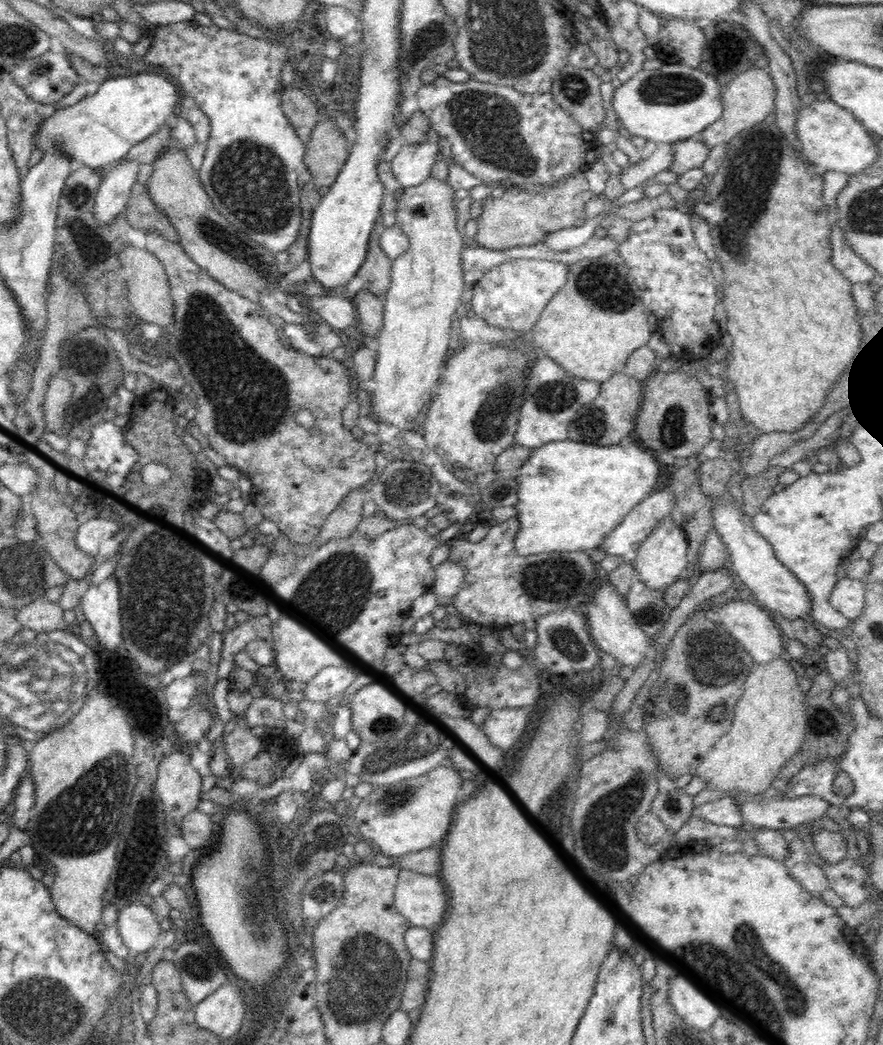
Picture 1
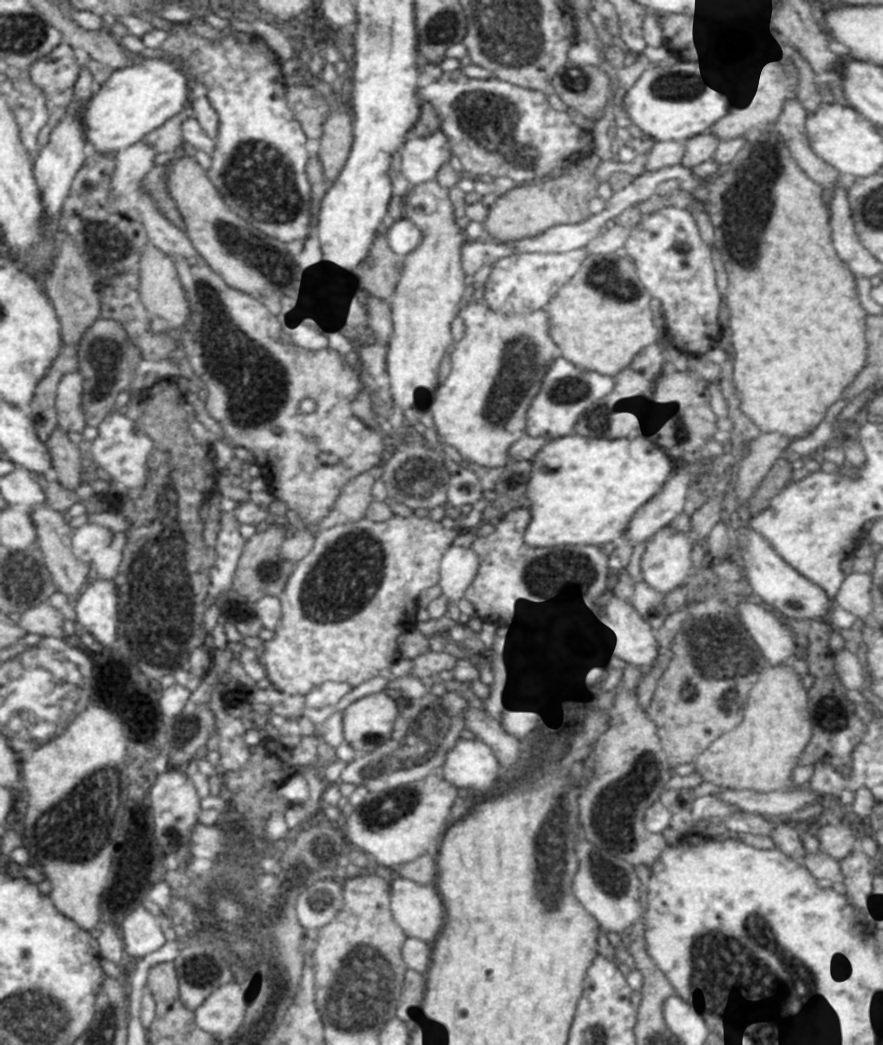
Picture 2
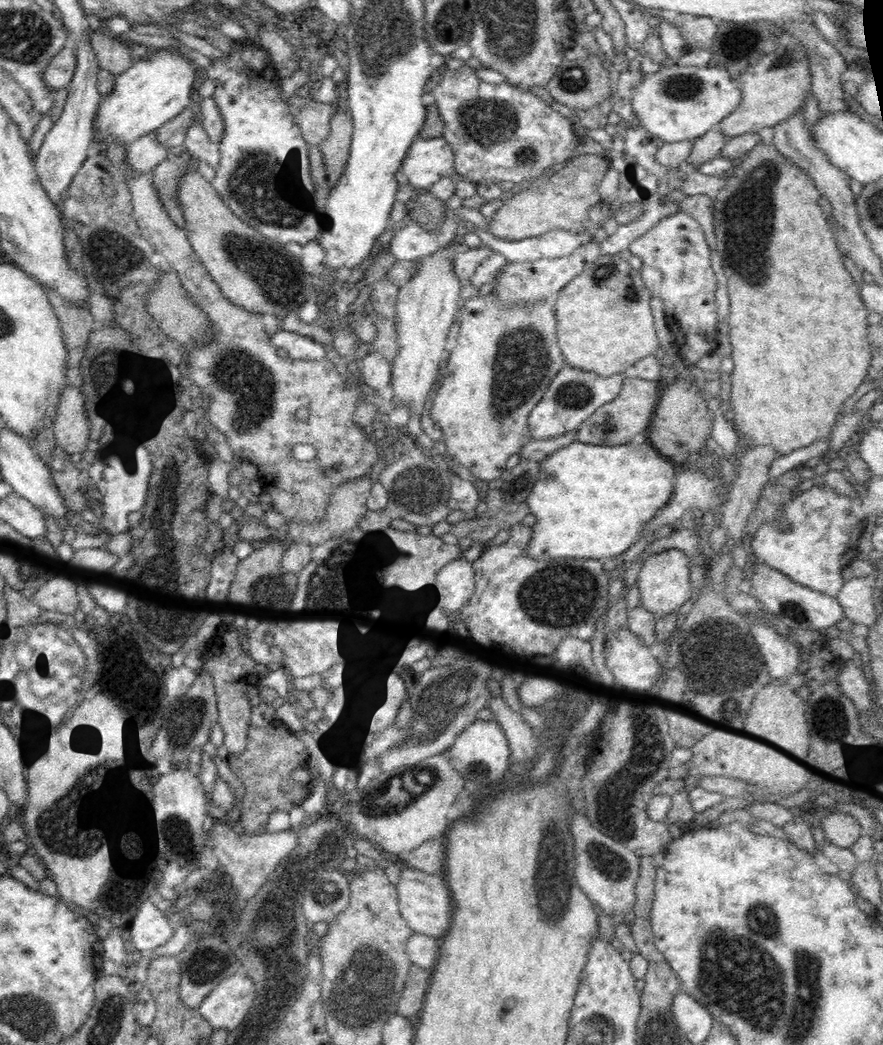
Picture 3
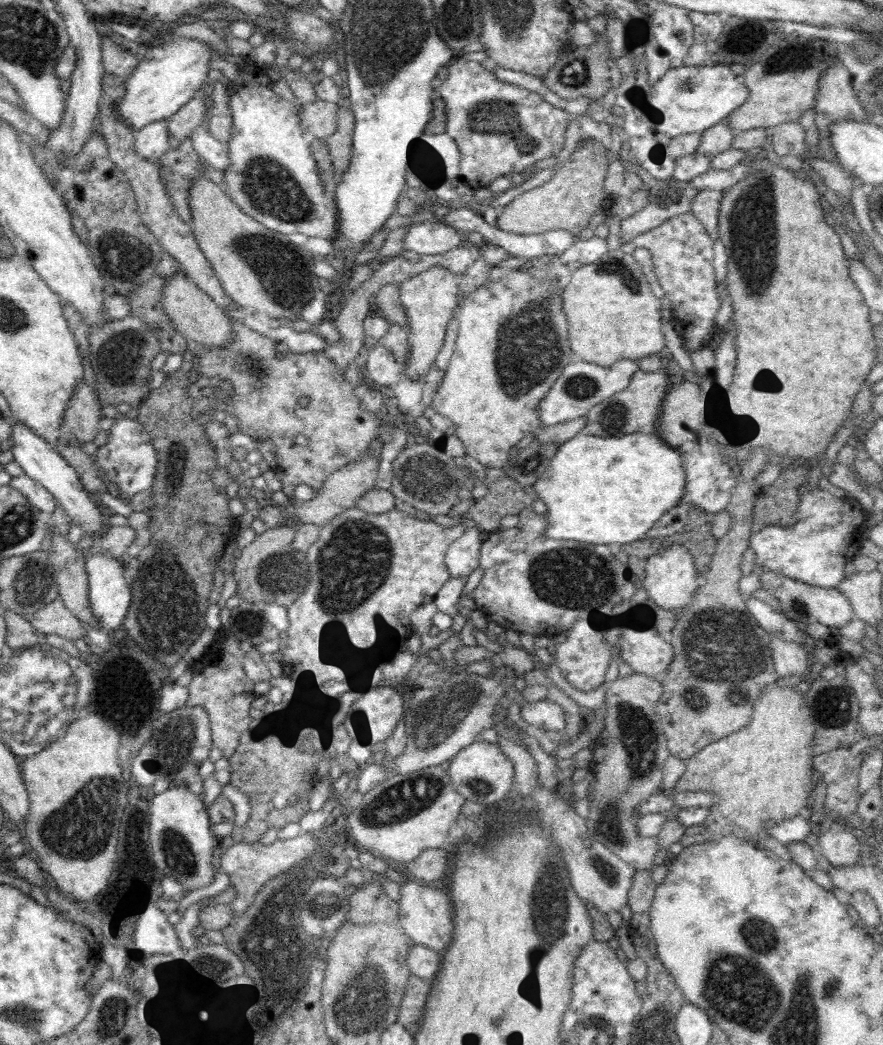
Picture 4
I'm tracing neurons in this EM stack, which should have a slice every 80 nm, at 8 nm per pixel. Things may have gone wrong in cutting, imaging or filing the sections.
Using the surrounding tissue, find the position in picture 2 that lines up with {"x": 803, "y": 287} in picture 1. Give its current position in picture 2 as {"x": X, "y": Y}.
{"x": 805, "y": 284}

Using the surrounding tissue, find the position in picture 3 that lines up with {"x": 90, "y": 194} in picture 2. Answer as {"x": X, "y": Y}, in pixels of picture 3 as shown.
{"x": 89, "y": 198}

